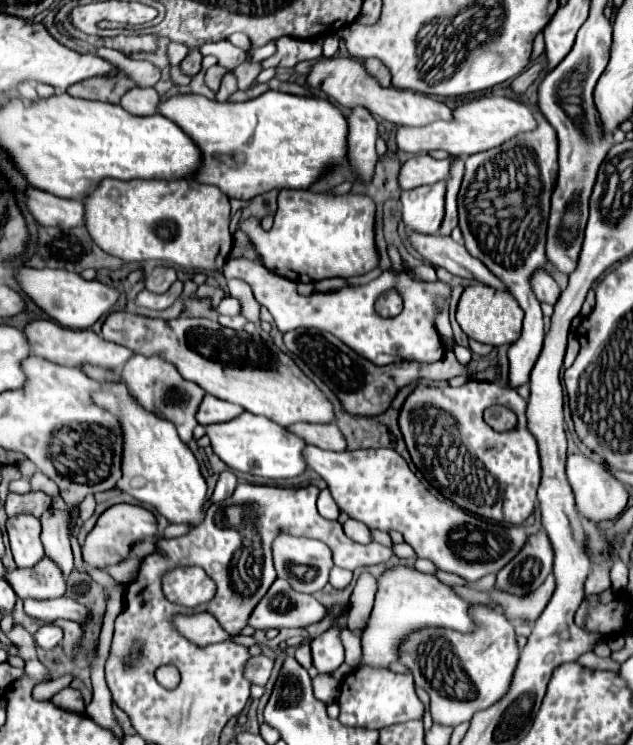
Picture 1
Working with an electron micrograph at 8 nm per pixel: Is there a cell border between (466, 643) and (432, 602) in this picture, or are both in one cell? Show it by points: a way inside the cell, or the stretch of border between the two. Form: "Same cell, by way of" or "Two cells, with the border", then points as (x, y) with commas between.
Two cells, with the border (401, 650), (409, 637), (415, 635), (420, 630), (439, 628), (455, 630), (462, 634), (472, 634), (475, 630), (475, 620), (471, 613), (473, 605)

